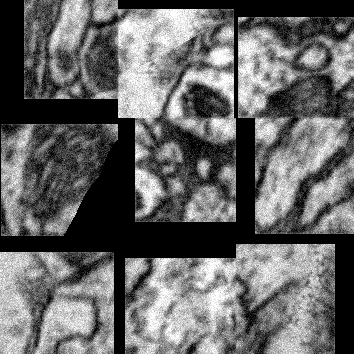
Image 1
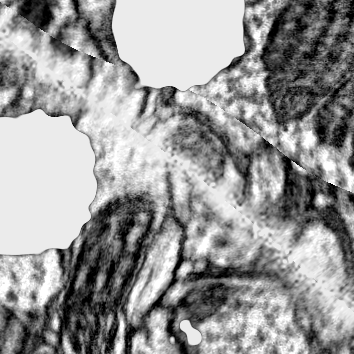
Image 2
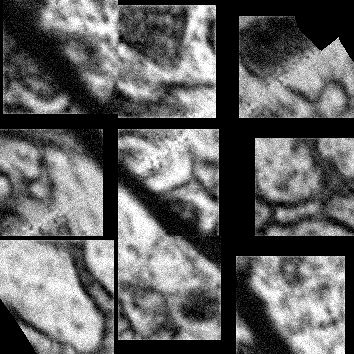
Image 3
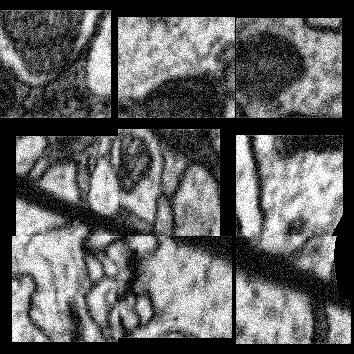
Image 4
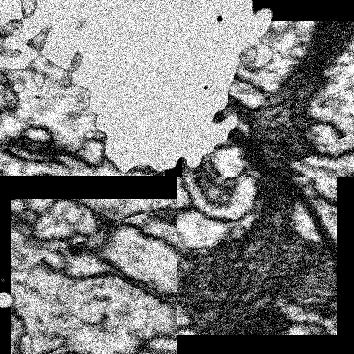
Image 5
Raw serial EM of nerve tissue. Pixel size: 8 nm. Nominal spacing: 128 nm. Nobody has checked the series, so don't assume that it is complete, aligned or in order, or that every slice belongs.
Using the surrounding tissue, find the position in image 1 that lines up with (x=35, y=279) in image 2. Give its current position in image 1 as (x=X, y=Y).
(x=271, y=249)

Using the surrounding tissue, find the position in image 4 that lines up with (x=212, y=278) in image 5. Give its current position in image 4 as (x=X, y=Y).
(x=66, y=147)

